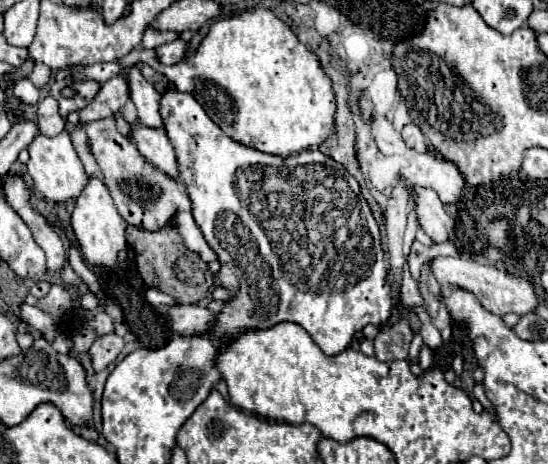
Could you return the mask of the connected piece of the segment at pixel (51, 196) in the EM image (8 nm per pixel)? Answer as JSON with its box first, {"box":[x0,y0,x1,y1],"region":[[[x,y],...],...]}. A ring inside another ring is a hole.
{"box":[27,132,89,204],"region":[[[61,132],[59,136],[47,138],[47,136],[37,136],[29,144],[29,162],[27,162],[27,172],[33,178],[35,190],[45,196],[47,202],[53,204],[67,204],[69,200],[77,200],[77,196],[85,190],[89,176],[69,140],[67,132]]]}

